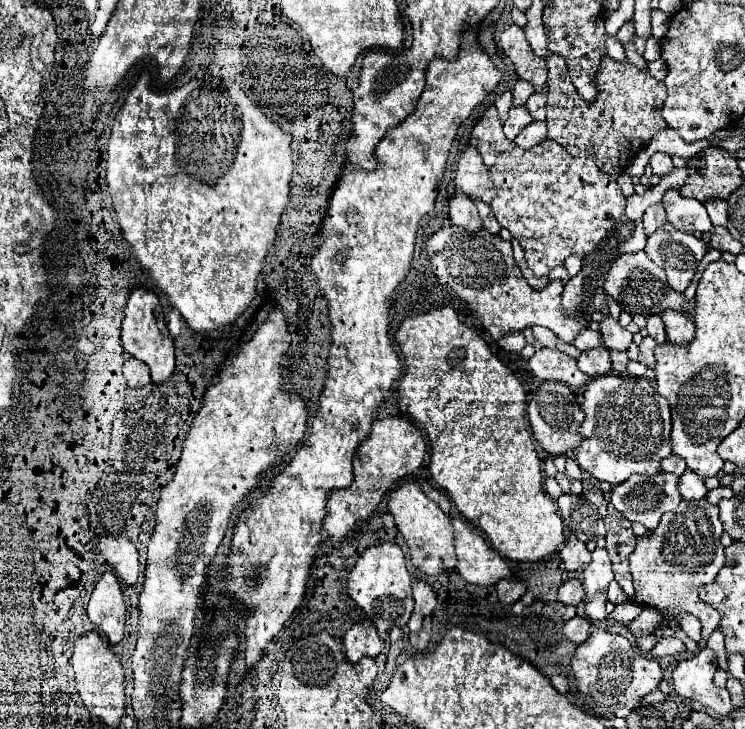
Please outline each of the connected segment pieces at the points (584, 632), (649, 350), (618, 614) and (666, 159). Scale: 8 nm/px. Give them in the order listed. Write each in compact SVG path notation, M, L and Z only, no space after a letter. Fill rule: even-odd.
M574 617L574 619L570 619L570 621L566 621L566 625L564 625L564 635L570 639L570 641L574 641L576 645L580 645L580 643L584 643L586 639L588 639L588 635L590 635L590 621L586 619L586 617Z
M644 337L642 343L640 343L640 353L638 353L638 361L648 365L648 367L654 367L656 365L656 359L654 359L654 347L656 347L656 341L652 337Z
M624 601L624 603L618 603L618 605L614 607L614 611L610 613L610 617L612 617L616 623L620 623L620 625L630 625L630 623L638 617L640 611L642 611L642 605L640 605L640 603Z
M656 151L649 161L650 167L652 167L652 173L656 175L666 175L672 171L672 159L668 153L662 153L662 151Z

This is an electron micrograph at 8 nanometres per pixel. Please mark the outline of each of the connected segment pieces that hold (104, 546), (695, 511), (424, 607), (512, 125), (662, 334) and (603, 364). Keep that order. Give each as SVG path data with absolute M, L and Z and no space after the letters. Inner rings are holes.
M105 535L100 539L100 553L104 557L110 557L110 565L114 573L126 583L134 585L140 575L140 561L138 561L138 549L124 536Z
M706 499L702 501L682 501L672 513L664 513L660 519L660 525L652 531L650 537L638 537L636 549L630 555L630 571L634 577L634 589L636 597L640 597L640 603L656 607L656 609L680 609L684 613L690 613L702 621L702 637L708 639L710 633L718 627L720 615L698 597L698 587L704 583L712 583L718 575L718 569L724 565L724 547L720 543L722 535L722 521L718 519L716 505L710 505Z
M416 581L412 585L412 595L414 595L414 611L412 611L412 617L408 621L408 631L410 633L418 633L420 627L422 627L422 621L426 615L430 615L434 609L436 609L436 595L434 591L430 589L428 583L424 581Z
M522 105L522 107L512 107L510 109L510 115L508 115L508 119L506 119L506 123L504 123L504 135L510 139L510 141L514 141L514 137L526 127L526 125L530 125L534 119L530 117L530 113L528 113L528 109Z
M658 315L648 317L648 325L646 325L646 329L648 329L648 335L652 335L658 343L668 341L668 339L666 339L666 331L664 331L664 323L662 323L662 319L660 319Z
M588 349L582 351L582 355L578 357L578 367L590 375L590 377L598 377L598 375L608 375L612 373L612 361L610 361L610 351L608 349Z

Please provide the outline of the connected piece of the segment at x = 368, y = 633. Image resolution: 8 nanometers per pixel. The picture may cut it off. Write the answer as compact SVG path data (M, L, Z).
M356 623L352 629L346 631L344 647L346 647L348 661L356 663L362 657L378 657L384 649L384 641L378 637L374 625Z

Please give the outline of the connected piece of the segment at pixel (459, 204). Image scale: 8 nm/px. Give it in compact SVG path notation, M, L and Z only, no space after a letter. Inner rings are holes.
M464 195L452 197L448 215L450 215L450 221L454 225L464 227L466 231L480 231L482 229L478 209L476 209L476 205L474 205L474 201L470 197L464 197Z

